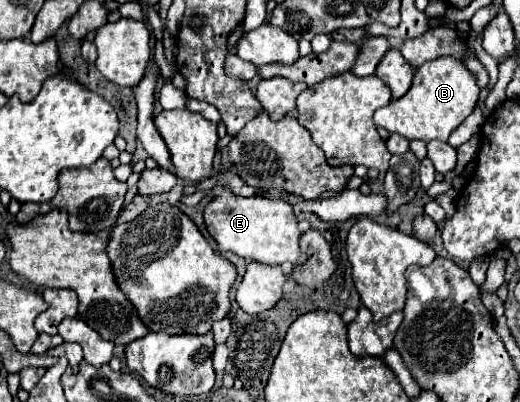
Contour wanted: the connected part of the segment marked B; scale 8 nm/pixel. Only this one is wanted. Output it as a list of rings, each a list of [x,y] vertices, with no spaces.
[[[439,57],[415,69],[413,85],[405,97],[375,111],[375,125],[407,139],[419,139],[425,143],[433,139],[447,141],[449,135],[473,113],[477,99],[477,79],[465,63],[453,57]]]

